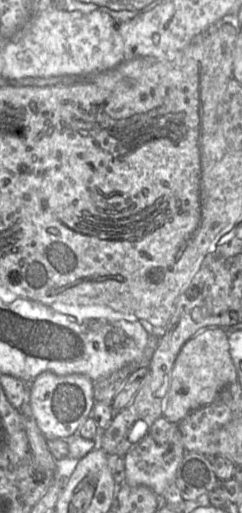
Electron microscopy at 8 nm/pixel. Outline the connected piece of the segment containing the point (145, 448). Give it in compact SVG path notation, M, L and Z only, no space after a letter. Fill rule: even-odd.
M177 427L176 432L166 444L159 445L155 442L151 434L144 437L134 448L123 457L125 462L125 483L130 486L145 485L153 492L162 497L165 490L172 482L176 482L177 470L185 454L185 448L181 433Z

